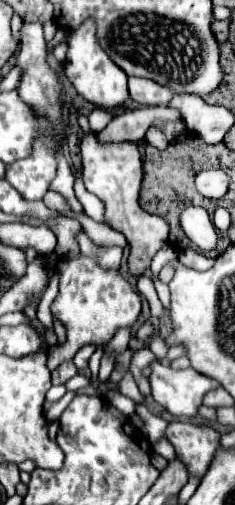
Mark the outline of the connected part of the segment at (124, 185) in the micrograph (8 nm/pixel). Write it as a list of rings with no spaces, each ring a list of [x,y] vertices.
[[[86,134],[82,140],[82,170],[84,186],[88,192],[96,194],[106,204],[108,222],[114,230],[122,232],[130,242],[130,272],[140,276],[148,266],[152,256],[168,240],[168,224],[162,218],[140,218],[142,208],[138,204],[138,192],[142,184],[142,160],[138,144],[100,144],[96,134]]]

